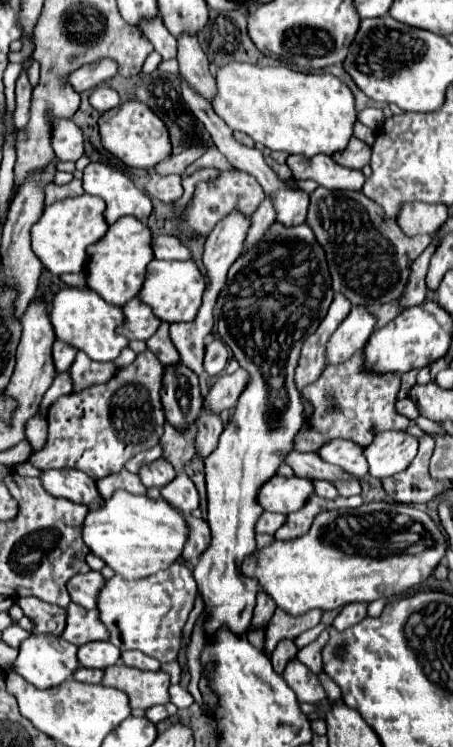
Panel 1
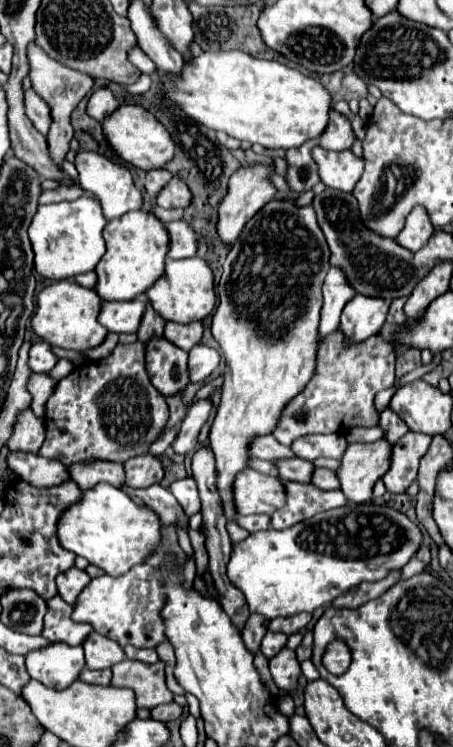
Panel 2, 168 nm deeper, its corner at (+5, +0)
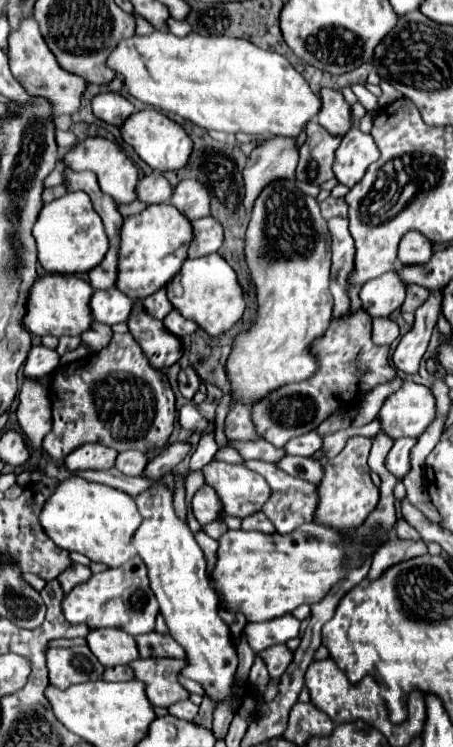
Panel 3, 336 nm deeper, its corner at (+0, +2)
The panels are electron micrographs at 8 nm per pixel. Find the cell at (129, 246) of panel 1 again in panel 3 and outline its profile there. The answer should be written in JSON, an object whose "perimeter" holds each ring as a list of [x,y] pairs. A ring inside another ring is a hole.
{"perimeter":[[[170,203],[148,205],[142,213],[124,217],[120,227],[120,259],[116,287],[134,301],[144,301],[148,295],[162,289],[176,271],[180,271],[188,245],[192,241],[190,221],[180,215]]]}

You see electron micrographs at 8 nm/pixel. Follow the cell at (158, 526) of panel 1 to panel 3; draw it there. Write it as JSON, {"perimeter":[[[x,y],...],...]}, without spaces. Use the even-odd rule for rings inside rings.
{"perimeter":[[[82,477],[66,479],[46,501],[40,523],[48,537],[66,551],[78,551],[94,563],[120,567],[134,557],[132,537],[142,523],[142,515],[130,495],[114,487],[86,481]]]}

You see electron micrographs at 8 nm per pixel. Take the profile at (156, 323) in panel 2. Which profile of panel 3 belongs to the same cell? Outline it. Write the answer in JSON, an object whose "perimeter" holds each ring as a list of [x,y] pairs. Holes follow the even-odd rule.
{"perimeter":[[[160,289],[154,295],[150,295],[148,299],[144,299],[142,307],[144,307],[146,313],[150,313],[154,319],[160,319],[160,321],[172,311],[172,305],[168,303],[168,297],[166,297],[164,289]]]}

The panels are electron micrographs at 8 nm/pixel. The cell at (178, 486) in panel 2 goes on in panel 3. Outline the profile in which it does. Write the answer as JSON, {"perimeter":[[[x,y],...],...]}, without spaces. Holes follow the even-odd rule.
{"perimeter":[[[202,485],[192,499],[192,513],[200,525],[216,521],[220,515],[220,499],[212,487]]]}

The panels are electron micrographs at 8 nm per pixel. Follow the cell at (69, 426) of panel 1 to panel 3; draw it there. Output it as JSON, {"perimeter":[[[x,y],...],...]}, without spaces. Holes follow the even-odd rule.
{"perimeter":[[[116,333],[110,345],[102,351],[86,355],[84,359],[78,359],[70,365],[60,365],[52,373],[50,401],[54,425],[52,431],[44,437],[44,451],[56,461],[66,459],[70,451],[76,451],[76,447],[82,447],[84,443],[102,443],[106,447],[116,449],[118,453],[128,449],[136,449],[142,453],[162,449],[168,443],[168,437],[176,421],[174,391],[168,383],[168,377],[150,367],[146,355],[142,353],[140,345],[134,341],[130,333]]]}

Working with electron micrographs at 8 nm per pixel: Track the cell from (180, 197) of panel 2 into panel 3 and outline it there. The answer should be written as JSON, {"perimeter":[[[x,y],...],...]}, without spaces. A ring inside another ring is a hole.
{"perimeter":[[[184,179],[176,185],[170,203],[190,221],[210,215],[210,195],[196,179]]]}

